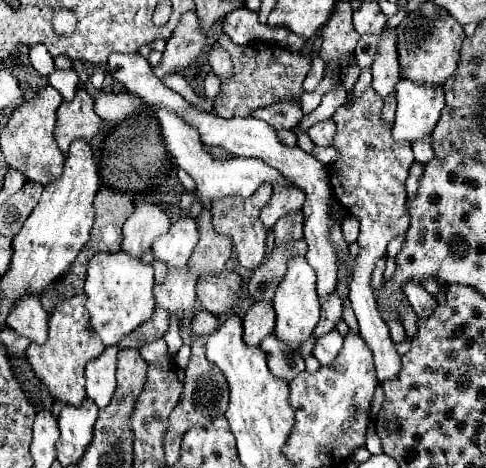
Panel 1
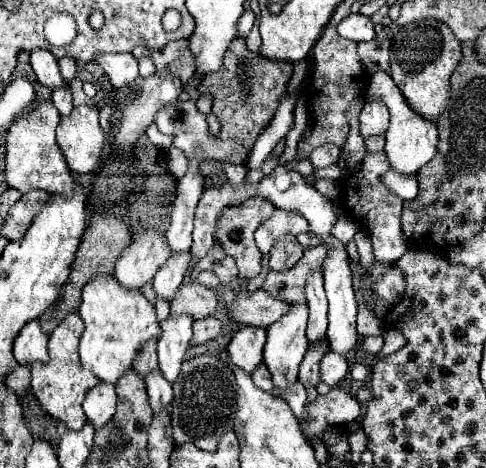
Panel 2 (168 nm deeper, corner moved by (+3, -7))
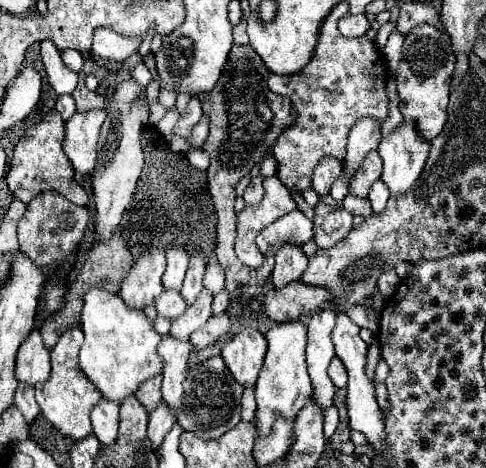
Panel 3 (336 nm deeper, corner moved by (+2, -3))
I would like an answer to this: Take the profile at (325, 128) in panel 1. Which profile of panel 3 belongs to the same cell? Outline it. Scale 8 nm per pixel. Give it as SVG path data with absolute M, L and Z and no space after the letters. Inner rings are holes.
M325 157L317 169L315 169L315 175L313 175L313 189L317 191L319 197L327 195L333 187L333 183L339 179L339 175L343 173L343 165L339 159L335 157Z

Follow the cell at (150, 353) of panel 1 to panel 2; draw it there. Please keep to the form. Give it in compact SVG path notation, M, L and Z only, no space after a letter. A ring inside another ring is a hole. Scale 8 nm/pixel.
M160 369L152 371L152 375L148 375L146 387L148 387L150 405L152 405L154 411L160 411L160 409L170 405L170 401L172 401L172 385L164 379Z

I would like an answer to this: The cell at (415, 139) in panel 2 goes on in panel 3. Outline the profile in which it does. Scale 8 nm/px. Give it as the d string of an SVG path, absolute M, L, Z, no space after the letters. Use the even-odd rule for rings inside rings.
M401 123L387 139L379 143L383 159L383 183L393 197L407 193L419 179L429 155L429 143L421 139L413 123Z

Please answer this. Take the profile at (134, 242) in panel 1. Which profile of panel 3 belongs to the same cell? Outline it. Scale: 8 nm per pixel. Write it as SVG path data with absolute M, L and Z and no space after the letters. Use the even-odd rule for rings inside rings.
M149 249L143 253L133 269L125 275L119 297L131 309L145 309L147 305L155 303L157 295L161 295L161 275L165 271L165 251L163 249Z

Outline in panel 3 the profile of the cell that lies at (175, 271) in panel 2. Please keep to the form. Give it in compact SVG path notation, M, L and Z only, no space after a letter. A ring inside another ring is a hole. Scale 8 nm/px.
M163 291L163 295L157 297L155 307L157 307L157 315L173 321L173 319L177 319L177 317L183 315L185 301L181 299L179 291Z

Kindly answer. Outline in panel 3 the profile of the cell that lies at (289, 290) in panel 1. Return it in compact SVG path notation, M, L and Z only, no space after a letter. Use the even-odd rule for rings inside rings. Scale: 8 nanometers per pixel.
M301 321L277 323L267 331L265 337L269 341L269 349L267 349L263 369L261 369L257 385L255 385L255 399L257 399L255 427L257 427L259 435L271 435L271 427L277 417L295 419L297 413L313 397L313 385L311 385L311 379L307 373L307 363L305 363L307 327Z

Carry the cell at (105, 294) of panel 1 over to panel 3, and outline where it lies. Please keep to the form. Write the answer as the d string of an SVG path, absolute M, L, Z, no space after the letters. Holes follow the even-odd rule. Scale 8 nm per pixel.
M91 289L85 295L81 311L81 331L85 343L79 351L79 367L105 399L119 405L125 397L135 395L143 381L163 373L163 363L157 355L161 337L153 331L145 313L129 309L119 295L105 289Z

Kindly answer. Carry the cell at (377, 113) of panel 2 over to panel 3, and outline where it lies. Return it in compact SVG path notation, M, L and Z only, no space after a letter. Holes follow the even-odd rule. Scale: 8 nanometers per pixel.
M359 119L359 123L355 123L355 127L349 133L347 155L343 161L343 171L349 181L359 171L365 155L377 149L379 141L381 141L381 123L377 119Z

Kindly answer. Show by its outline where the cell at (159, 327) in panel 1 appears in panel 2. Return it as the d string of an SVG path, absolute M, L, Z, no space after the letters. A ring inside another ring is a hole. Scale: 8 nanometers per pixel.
M150 339L150 341L144 343L144 347L136 353L136 359L134 359L132 367L134 367L142 377L146 377L152 369L158 369L156 343L158 343L158 339Z

